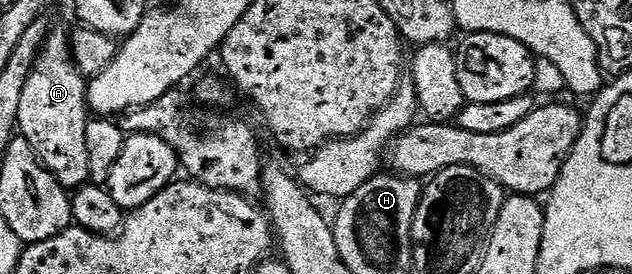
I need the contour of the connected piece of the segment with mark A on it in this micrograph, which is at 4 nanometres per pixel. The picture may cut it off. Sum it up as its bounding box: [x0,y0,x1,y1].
[18,31,90,190]

